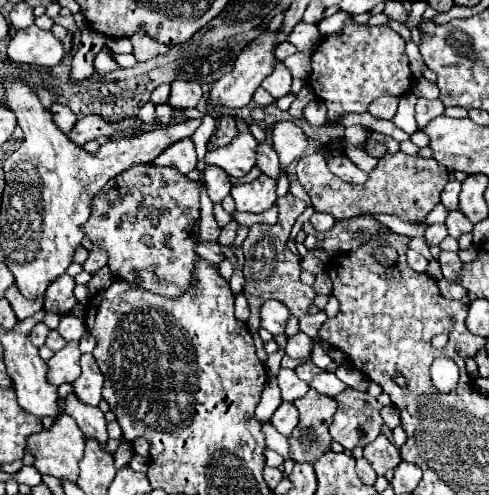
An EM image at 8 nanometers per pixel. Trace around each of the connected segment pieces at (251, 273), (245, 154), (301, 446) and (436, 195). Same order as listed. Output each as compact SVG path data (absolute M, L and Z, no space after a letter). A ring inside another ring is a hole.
M292 194L282 196L276 200L278 206L279 217L276 226L266 226L266 224L254 224L246 236L246 240L242 242L242 252L246 256L244 262L244 296L250 304L250 318L246 322L246 326L250 328L252 334L256 334L260 330L260 308L264 302L268 300L284 300L282 296L286 296L288 300L288 308L294 312L296 318L302 318L308 314L308 308L312 306L312 300L316 296L316 292L306 286L300 280L300 262L298 256L292 254L292 250L286 246L290 228L294 226L296 218L306 210L306 204L298 198L294 198Z
M244 130L238 134L238 138L234 138L234 142L230 142L230 146L222 146L218 150L208 152L204 162L220 166L234 178L242 178L256 164L254 142L256 138L248 130Z
M308 390L308 394L298 398L294 406L300 412L300 422L288 436L292 458L296 462L314 464L322 454L332 450L332 436L328 428L338 402L330 396L318 394L316 390Z
M314 152L302 156L296 164L296 174L304 190L308 192L312 206L316 212L332 214L336 220L360 216L360 214L392 214L404 222L424 222L430 210L440 202L440 192L448 182L448 170L434 162L434 158L420 158L420 156L406 156L398 154L384 154L378 158L376 168L370 172L370 178L364 186L346 184L328 168L328 152Z

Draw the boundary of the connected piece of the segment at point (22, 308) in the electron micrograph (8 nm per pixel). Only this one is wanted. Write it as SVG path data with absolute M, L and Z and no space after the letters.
M16 284L6 290L6 300L10 302L10 306L12 306L14 314L18 316L18 320L24 320L28 316L34 316L36 312L42 310L42 304L44 304L44 298L42 296L38 296L38 298L24 298Z

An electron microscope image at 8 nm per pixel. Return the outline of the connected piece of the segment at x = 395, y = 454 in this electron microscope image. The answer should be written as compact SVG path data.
M384 434L364 448L364 458L374 466L378 476L384 476L390 468L396 468L402 462L398 448Z

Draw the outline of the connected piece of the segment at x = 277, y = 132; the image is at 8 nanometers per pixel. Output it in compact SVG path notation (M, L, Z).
M278 122L272 130L272 142L274 142L274 150L280 156L282 172L292 160L300 158L300 154L304 154L308 148L308 136L294 122Z

